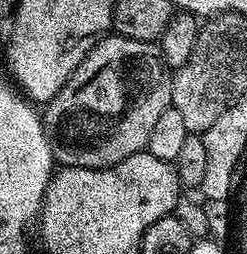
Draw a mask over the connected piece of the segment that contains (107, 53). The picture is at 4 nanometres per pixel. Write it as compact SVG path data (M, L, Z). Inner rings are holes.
M102 36L40 114L54 162L61 167L106 169L142 152L159 115L173 104L172 86L170 70L154 42Z

